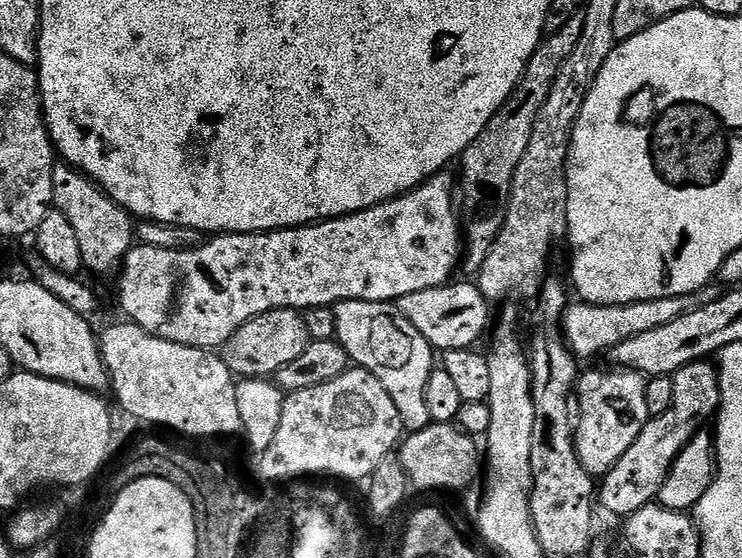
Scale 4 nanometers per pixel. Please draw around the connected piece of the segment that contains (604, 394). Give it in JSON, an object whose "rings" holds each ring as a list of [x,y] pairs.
{"rings":[[[611,371],[583,373],[578,380],[576,443],[582,466],[593,478],[603,478],[616,465],[650,419],[646,406],[648,380],[638,372]]]}

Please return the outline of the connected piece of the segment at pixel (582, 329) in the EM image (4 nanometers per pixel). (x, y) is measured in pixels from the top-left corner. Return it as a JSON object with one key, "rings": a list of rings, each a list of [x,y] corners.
{"rings":[[[719,283],[707,284],[702,290],[682,294],[674,298],[654,298],[646,302],[630,302],[629,304],[586,304],[569,303],[564,311],[564,341],[568,349],[581,361],[591,356],[611,353],[618,342],[626,342],[626,338],[635,338],[637,334],[646,334],[649,330],[658,330],[658,326],[670,326],[674,318],[682,318],[682,314],[690,314],[699,308],[710,306],[722,294]]]}

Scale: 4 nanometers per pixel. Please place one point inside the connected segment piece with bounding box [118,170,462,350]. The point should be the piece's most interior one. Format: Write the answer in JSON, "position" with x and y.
{"position":[197,298]}

